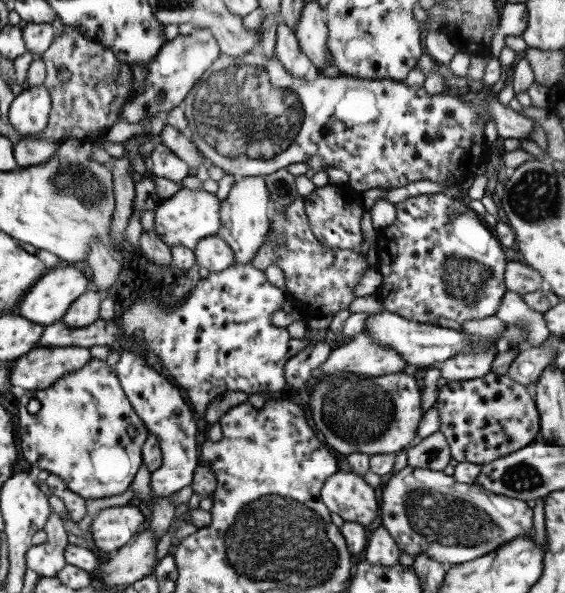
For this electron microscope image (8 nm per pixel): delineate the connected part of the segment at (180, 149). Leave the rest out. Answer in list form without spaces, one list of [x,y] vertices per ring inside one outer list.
[[[166,122],[158,136],[161,144],[189,167],[197,169],[200,164],[209,165],[208,159],[203,156],[191,140],[188,140],[187,136],[184,136]]]

